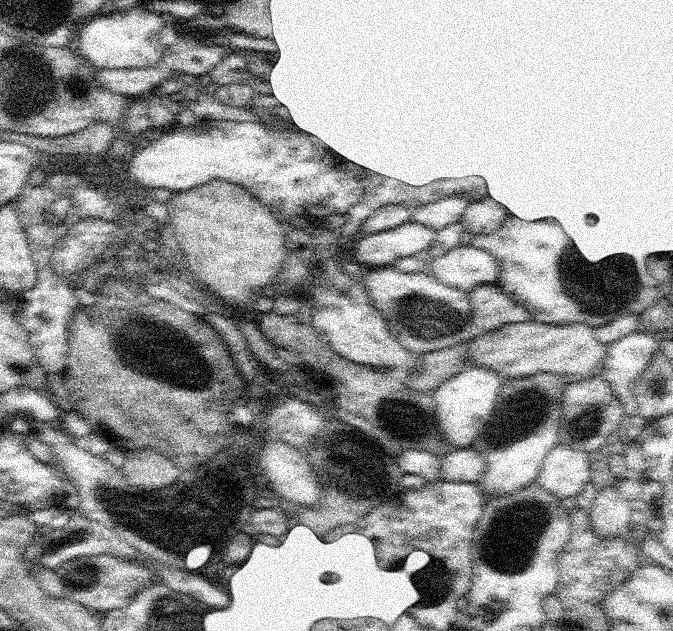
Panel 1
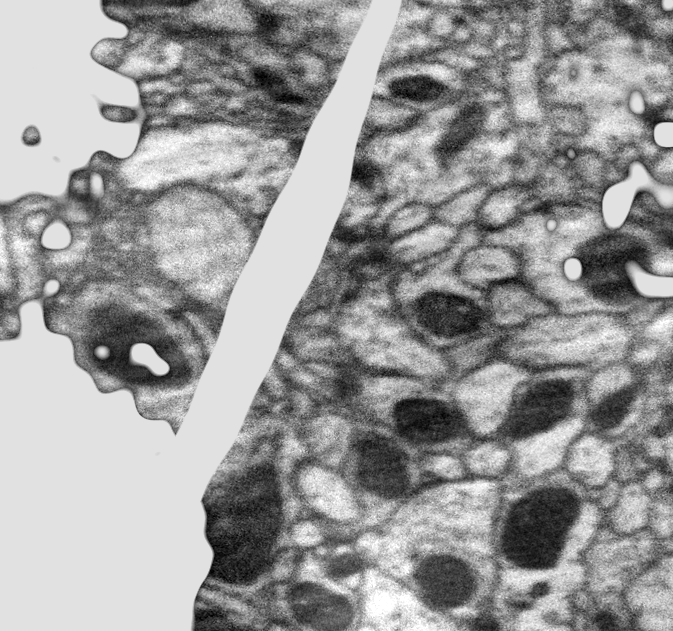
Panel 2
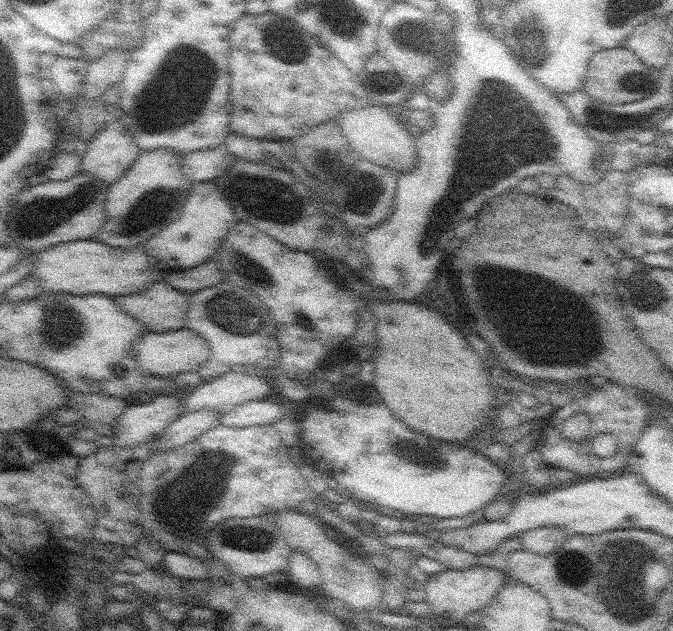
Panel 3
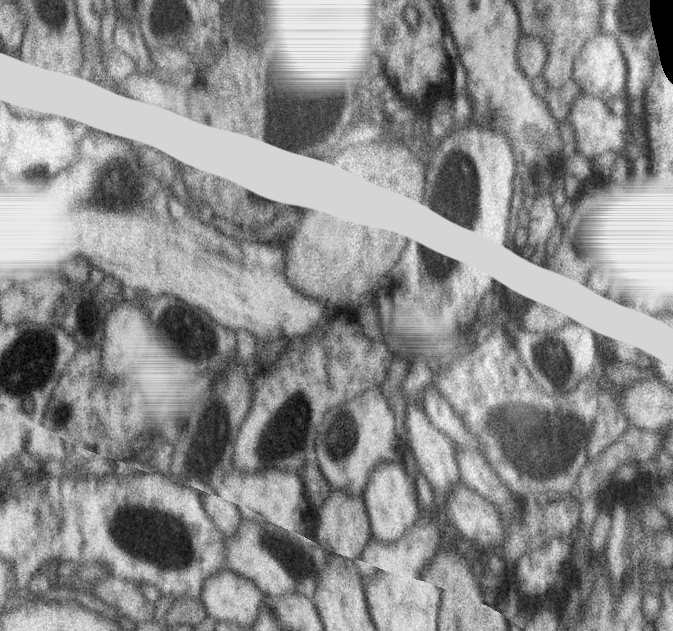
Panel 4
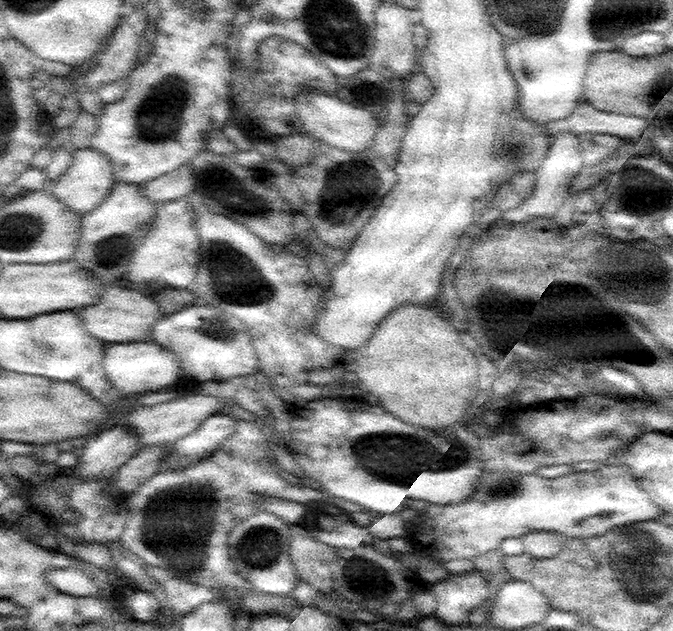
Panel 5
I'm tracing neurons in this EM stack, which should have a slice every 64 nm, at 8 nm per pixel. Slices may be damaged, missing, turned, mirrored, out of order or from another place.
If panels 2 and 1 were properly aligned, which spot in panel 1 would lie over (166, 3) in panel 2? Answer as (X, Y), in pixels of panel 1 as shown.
(203, 4)

